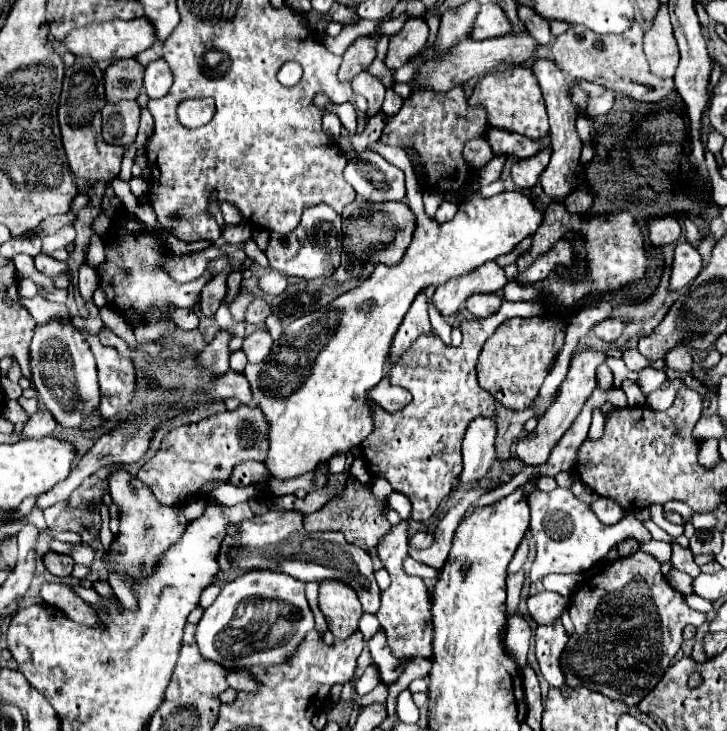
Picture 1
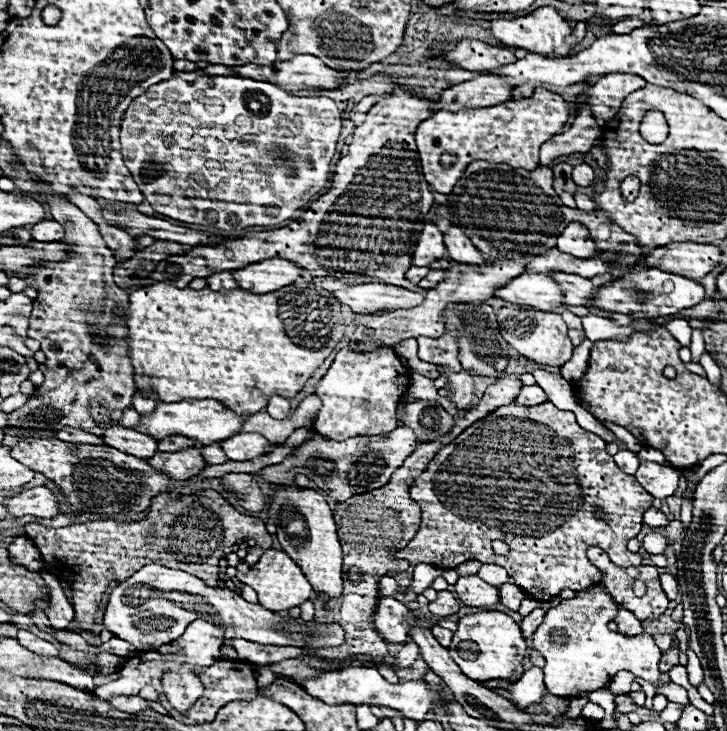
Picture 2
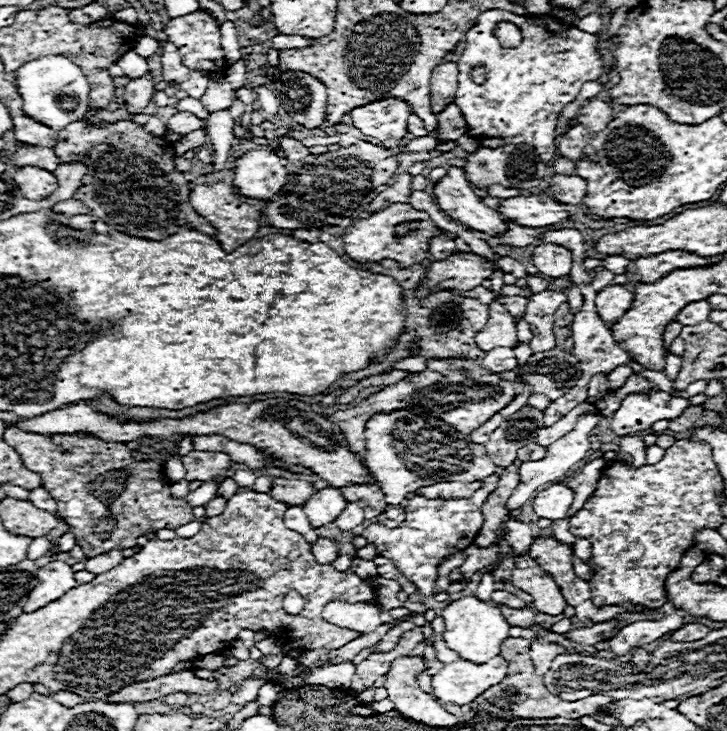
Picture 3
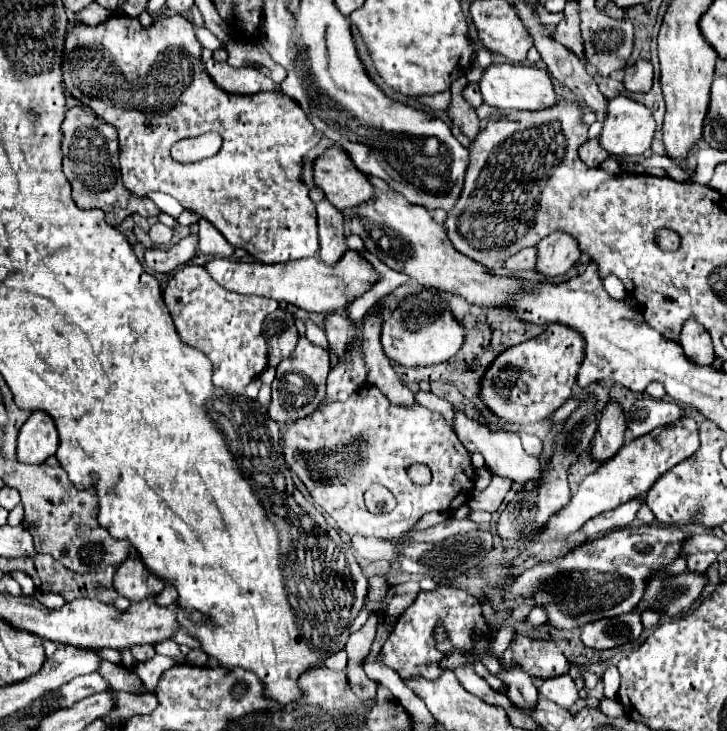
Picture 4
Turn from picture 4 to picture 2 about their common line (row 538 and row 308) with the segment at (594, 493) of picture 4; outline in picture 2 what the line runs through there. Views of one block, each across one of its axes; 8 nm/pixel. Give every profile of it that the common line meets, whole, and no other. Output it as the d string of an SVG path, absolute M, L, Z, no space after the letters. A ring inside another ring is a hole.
M544 274L516 276L514 280L498 288L494 296L510 304L522 304L522 306L542 308L542 310L554 310L558 306L566 306L562 304L562 292L558 284Z

